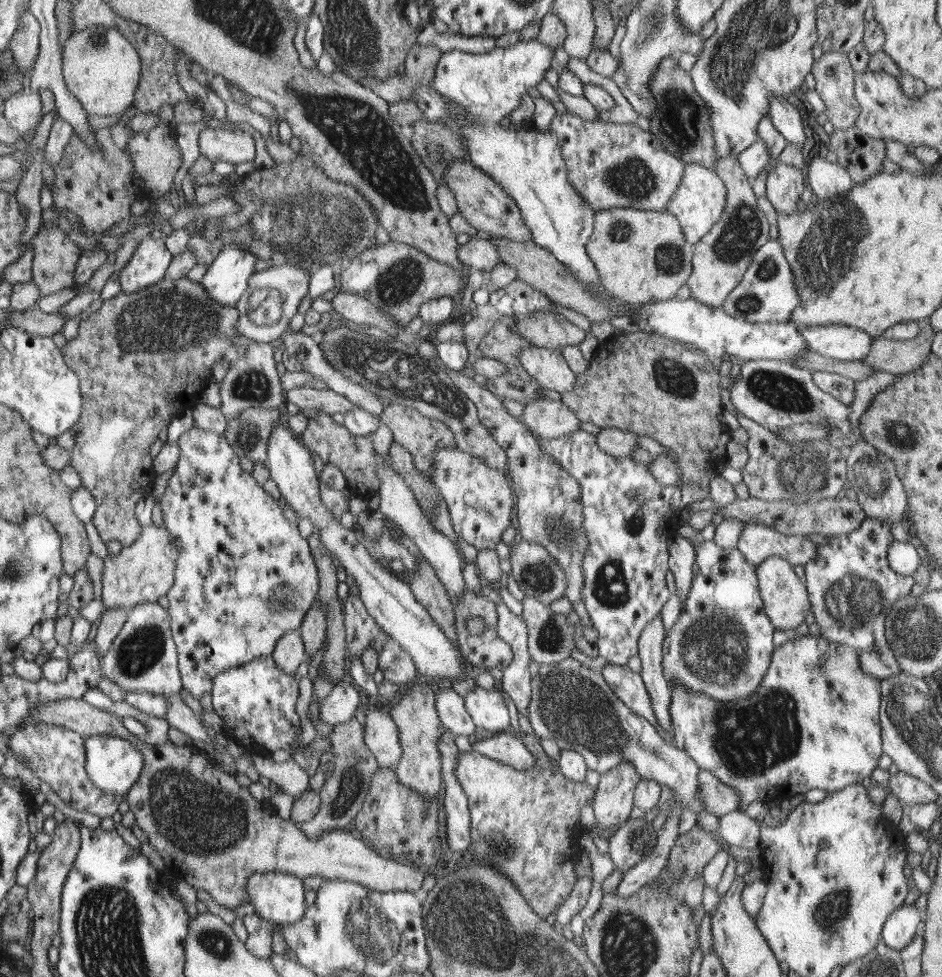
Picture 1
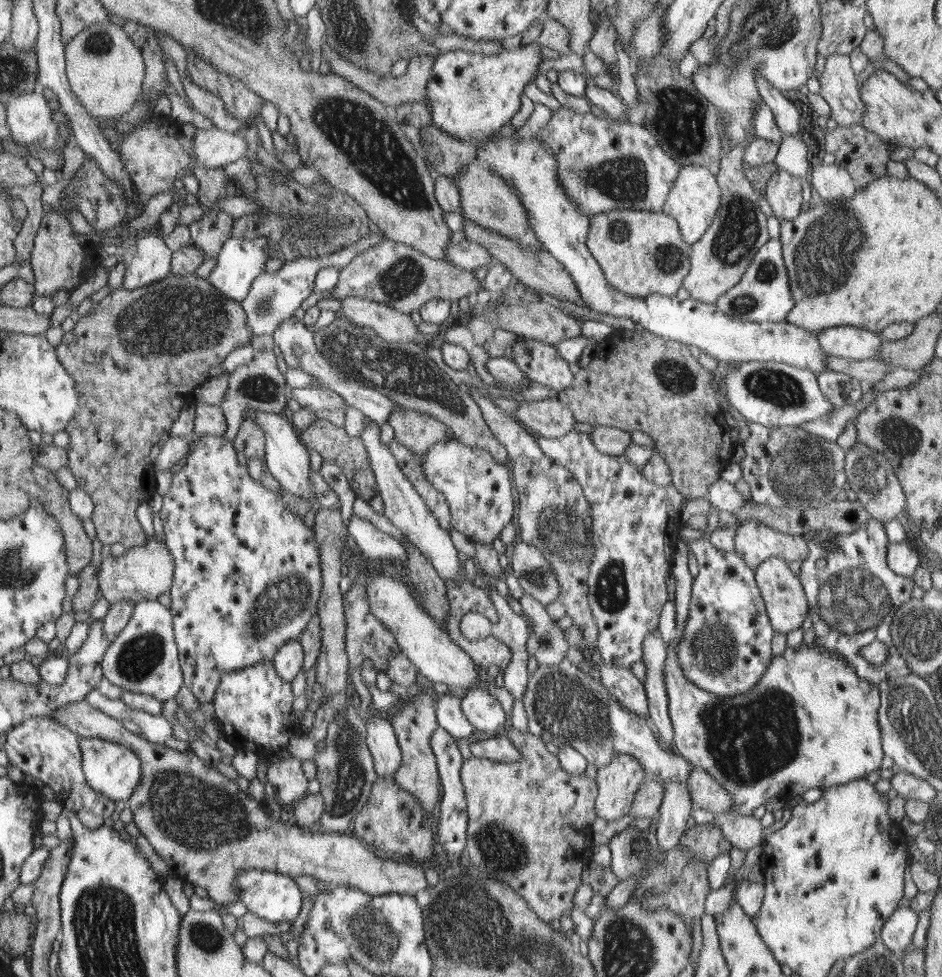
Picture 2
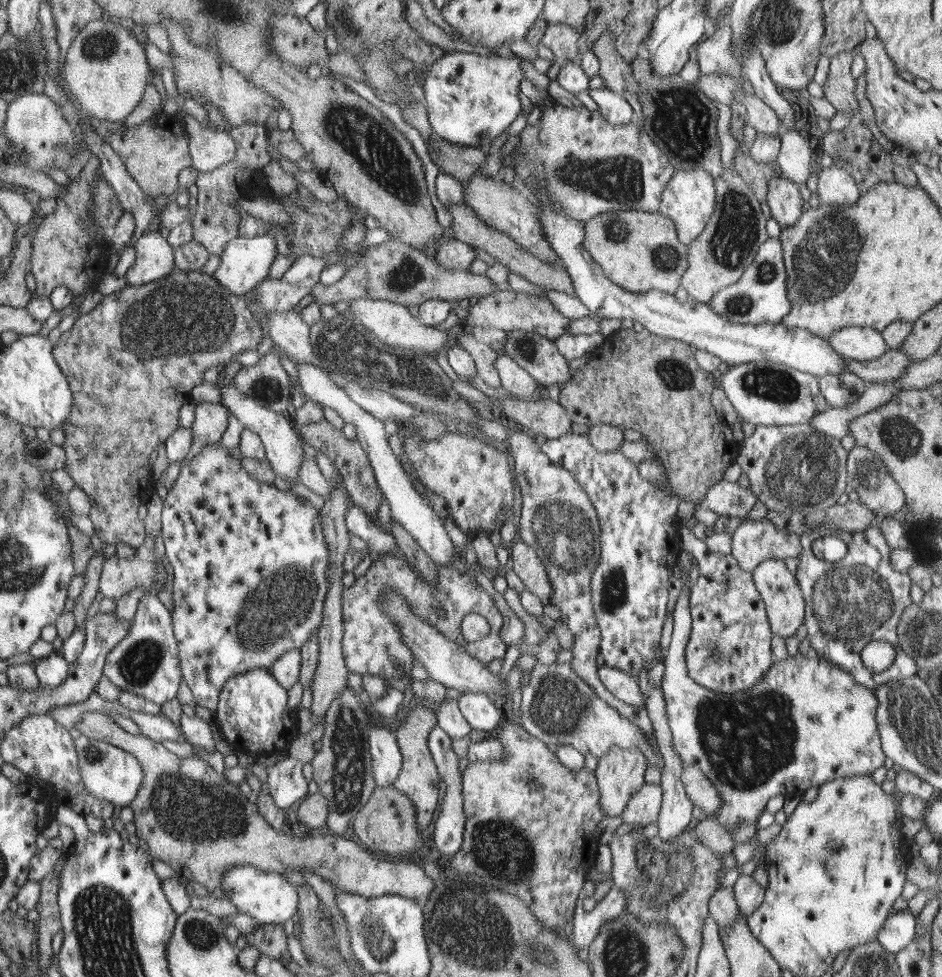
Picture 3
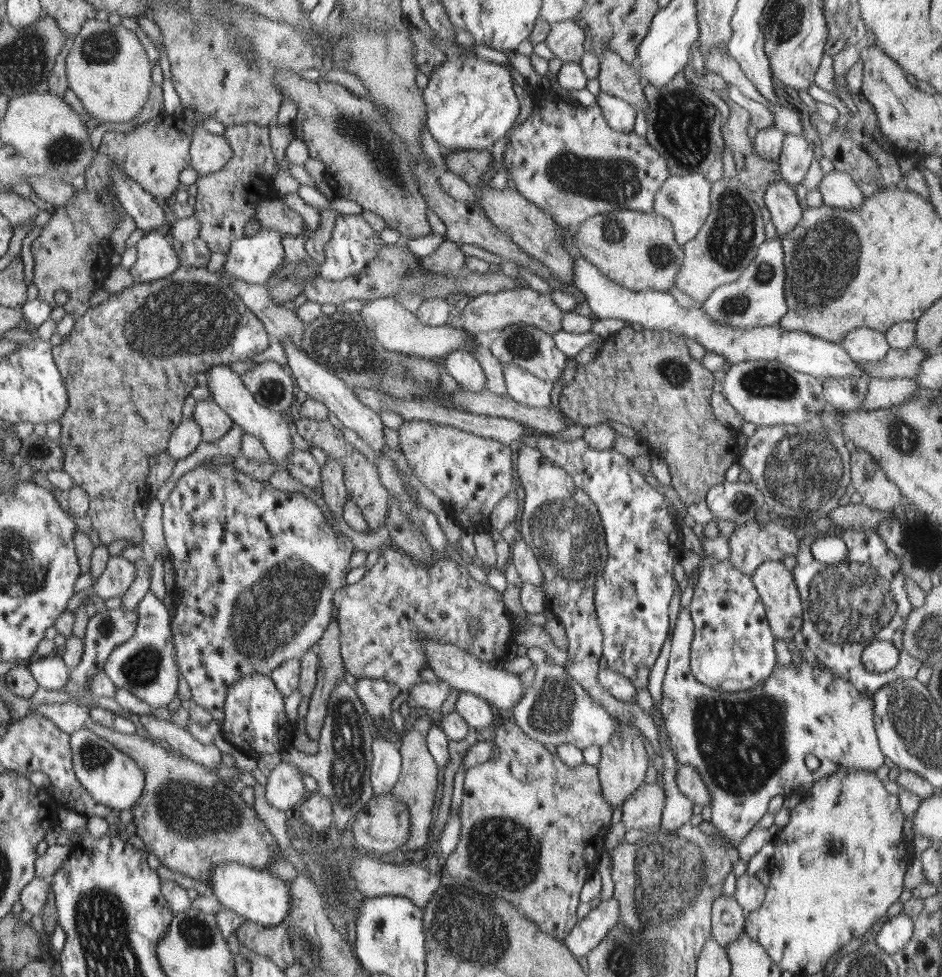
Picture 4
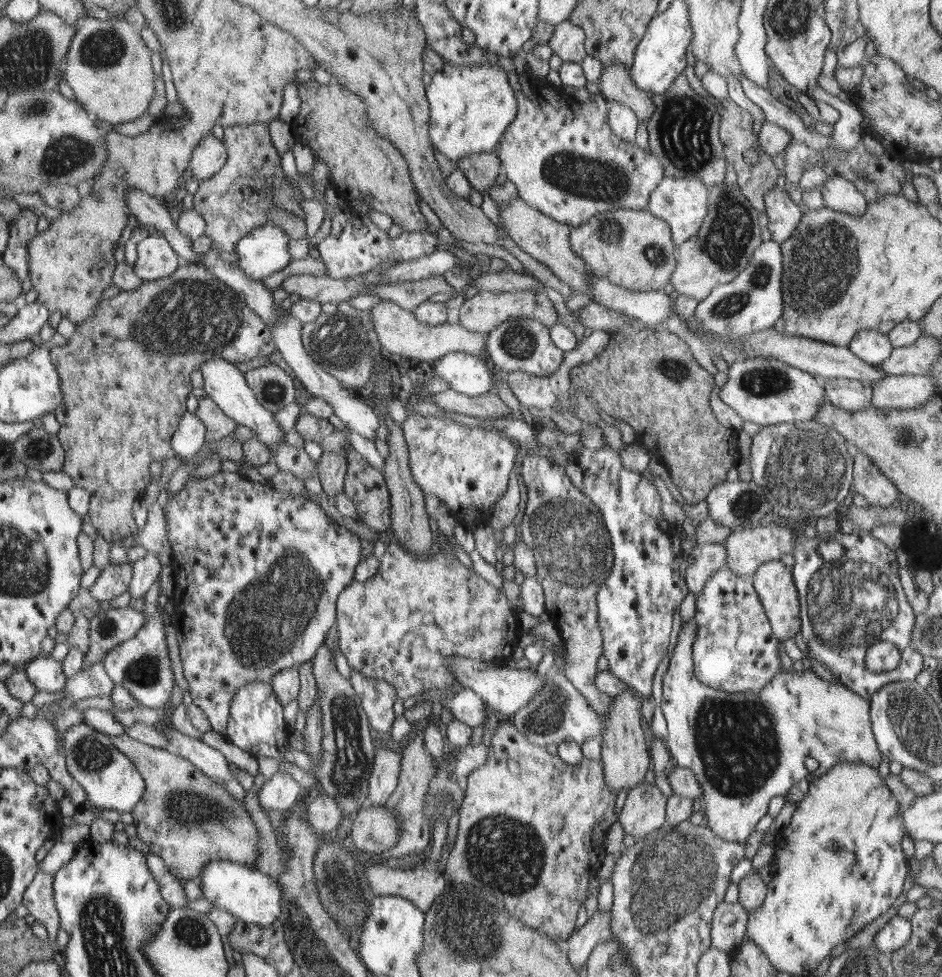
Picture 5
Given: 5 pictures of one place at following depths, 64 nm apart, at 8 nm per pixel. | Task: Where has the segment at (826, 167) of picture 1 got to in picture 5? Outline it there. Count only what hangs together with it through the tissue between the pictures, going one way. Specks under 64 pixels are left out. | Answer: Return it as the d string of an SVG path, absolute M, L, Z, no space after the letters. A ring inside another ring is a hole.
M842 174L828 177L822 186L824 204L838 212L862 216L868 203L855 185Z

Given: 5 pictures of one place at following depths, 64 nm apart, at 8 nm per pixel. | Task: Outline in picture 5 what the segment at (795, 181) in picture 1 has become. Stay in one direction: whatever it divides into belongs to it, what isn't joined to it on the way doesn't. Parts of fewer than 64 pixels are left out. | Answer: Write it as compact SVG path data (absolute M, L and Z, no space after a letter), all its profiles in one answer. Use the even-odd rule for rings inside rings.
M778 186L766 192L765 210L771 240L778 244L782 244L792 236L804 213L804 209L791 199L789 192Z

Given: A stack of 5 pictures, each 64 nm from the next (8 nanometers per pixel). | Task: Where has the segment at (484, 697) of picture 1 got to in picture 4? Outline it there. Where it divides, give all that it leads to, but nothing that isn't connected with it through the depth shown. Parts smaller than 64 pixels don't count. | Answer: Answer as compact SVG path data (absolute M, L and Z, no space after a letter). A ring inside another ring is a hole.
M460 692L454 709L472 729L485 730L494 722L494 712L486 699L471 692Z

